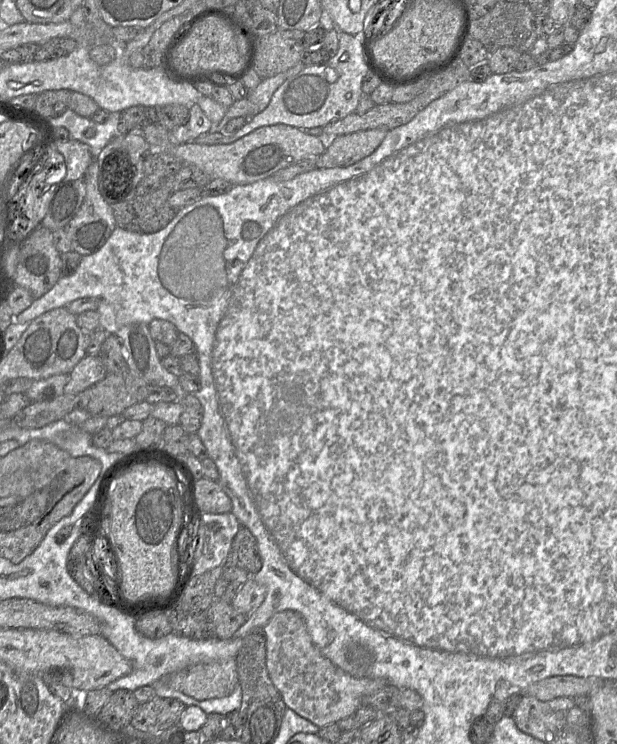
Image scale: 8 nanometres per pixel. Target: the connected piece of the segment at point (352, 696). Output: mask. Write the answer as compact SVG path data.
M294 610L275 613L263 627L269 677L286 706L321 728L354 716L362 698L389 683L380 678L356 678L335 666L312 642L302 616Z

